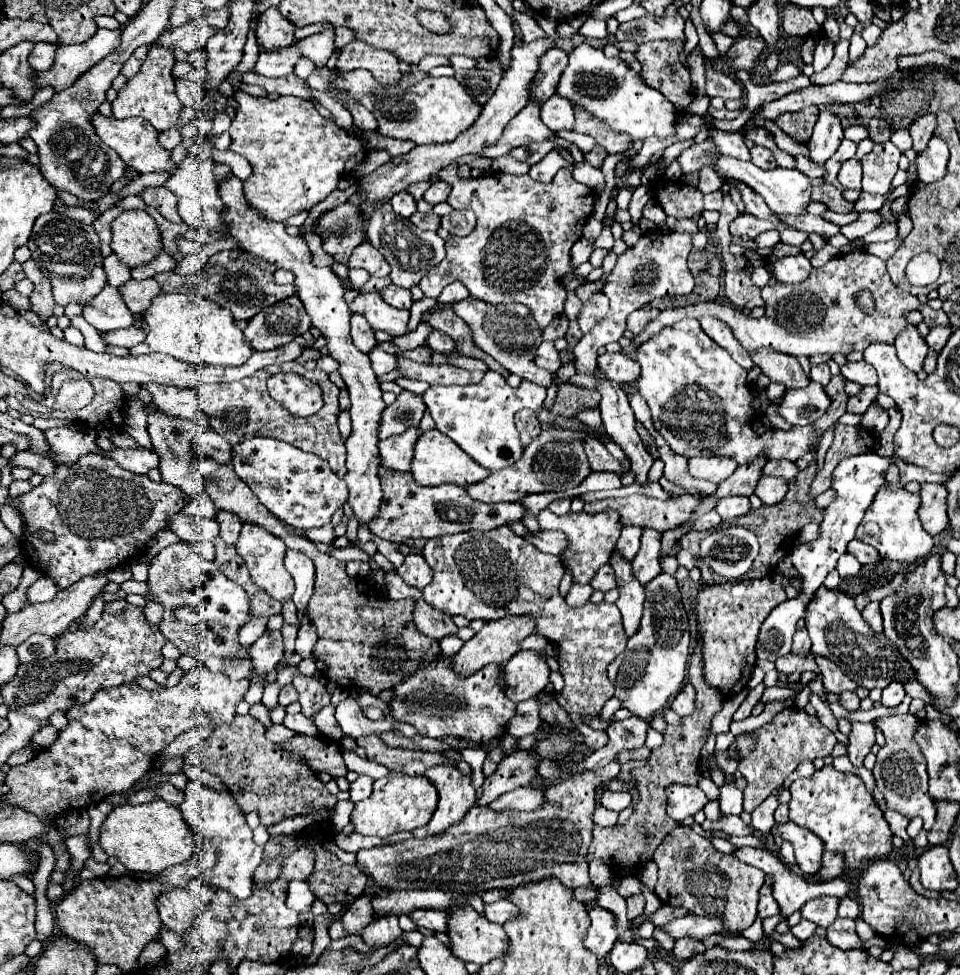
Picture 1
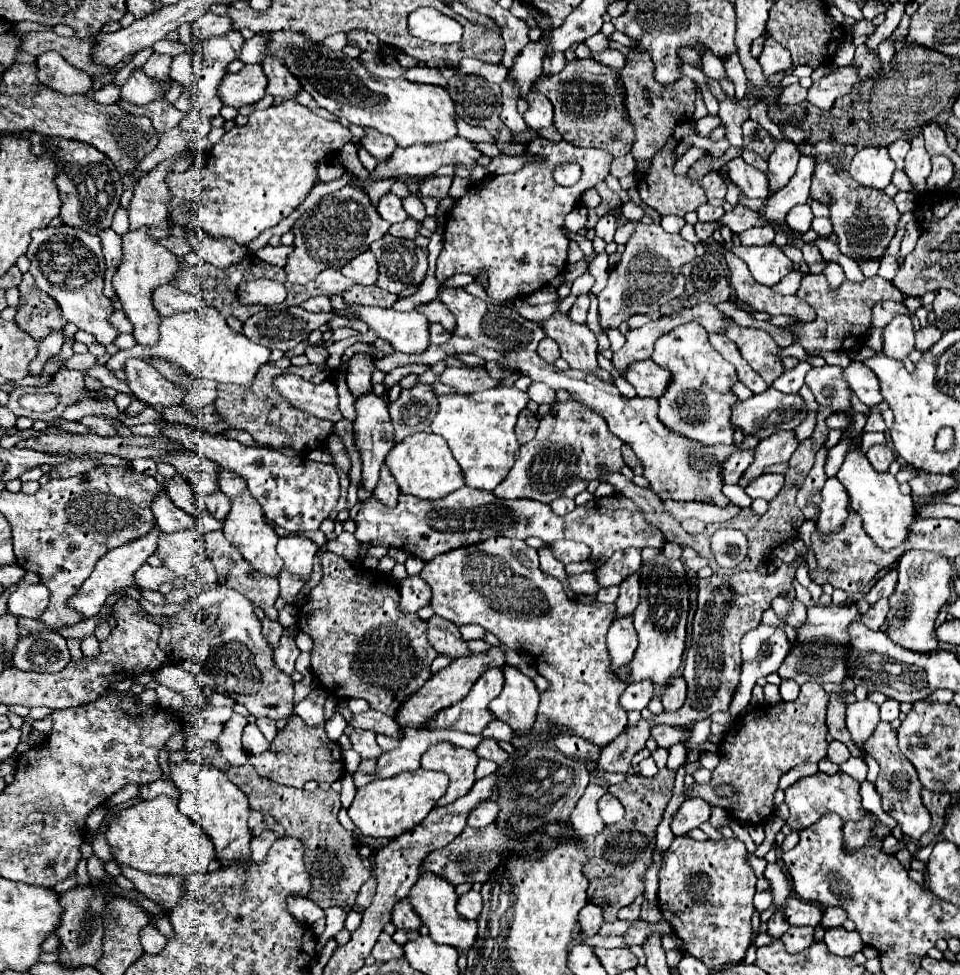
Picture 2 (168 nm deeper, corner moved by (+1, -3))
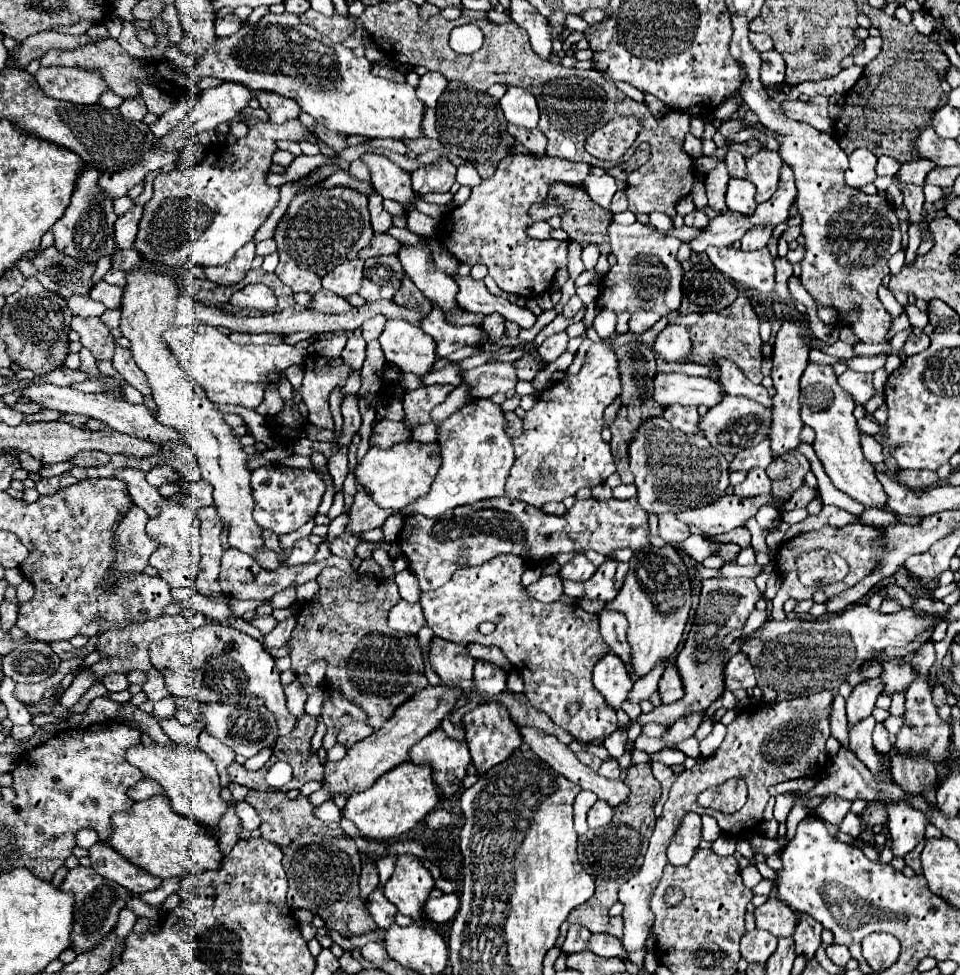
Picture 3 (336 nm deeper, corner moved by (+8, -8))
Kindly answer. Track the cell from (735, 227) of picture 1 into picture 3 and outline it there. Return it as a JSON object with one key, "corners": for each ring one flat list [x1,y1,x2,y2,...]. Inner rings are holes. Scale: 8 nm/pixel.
{"corners":[[751,228,747,234,741,238,741,250,759,250,765,248,769,238,771,238,773,228]]}

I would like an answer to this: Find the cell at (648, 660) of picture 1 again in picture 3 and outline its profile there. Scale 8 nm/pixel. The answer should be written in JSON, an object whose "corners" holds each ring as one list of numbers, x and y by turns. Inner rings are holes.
{"corners":[[673,546,643,548,643,552,635,552,629,566,623,588,607,608,625,612,629,620,627,642,631,644,631,668,637,676,645,676,677,650,691,610,691,584,687,566]]}

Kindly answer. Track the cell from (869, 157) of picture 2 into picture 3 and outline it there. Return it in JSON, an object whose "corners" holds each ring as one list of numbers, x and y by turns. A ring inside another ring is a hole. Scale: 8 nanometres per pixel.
{"corners":[[863,148,855,150,849,156,849,168,845,170,845,184,851,188,861,188,865,184,871,184,877,178,875,164,877,164,875,154]]}

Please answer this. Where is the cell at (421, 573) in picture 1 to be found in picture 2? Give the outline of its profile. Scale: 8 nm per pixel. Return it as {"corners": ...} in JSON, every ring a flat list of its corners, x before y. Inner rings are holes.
{"corners":[[408,577,400,583,400,611,416,613,430,603,430,587,420,577]]}

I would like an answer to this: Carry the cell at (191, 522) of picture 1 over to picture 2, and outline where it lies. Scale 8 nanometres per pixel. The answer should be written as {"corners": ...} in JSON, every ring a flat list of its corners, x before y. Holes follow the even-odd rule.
{"corners":[[160,491,158,497,154,497,154,503,150,507,156,523,160,525,162,531,166,533,174,533,174,531,184,531,196,525,196,519,188,513,184,513,182,509,178,509,170,497,166,495,166,491]]}

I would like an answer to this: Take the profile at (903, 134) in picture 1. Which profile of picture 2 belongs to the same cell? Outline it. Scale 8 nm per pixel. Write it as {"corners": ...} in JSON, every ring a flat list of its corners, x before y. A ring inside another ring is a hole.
{"corners":[[896,141,896,143,892,143,890,147,888,147,888,153,890,153,890,159,896,163,896,169,904,169,904,157,906,157,906,153,910,151,910,143,908,141]]}

